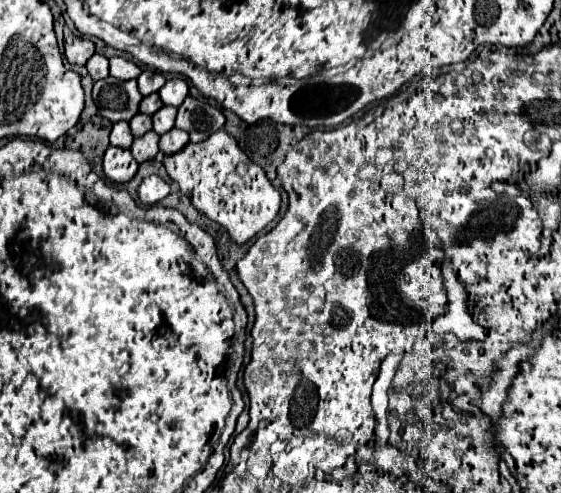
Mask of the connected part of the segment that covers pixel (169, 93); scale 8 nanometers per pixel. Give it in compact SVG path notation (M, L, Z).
M170 78L162 88L160 88L160 100L168 106L180 106L184 98L188 96L188 84L182 78Z

